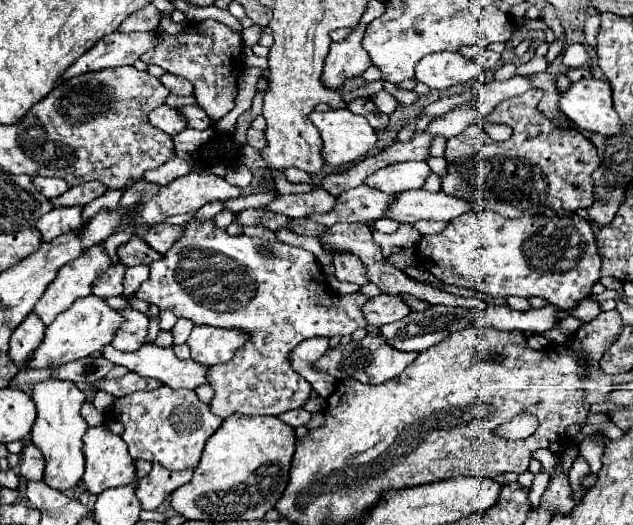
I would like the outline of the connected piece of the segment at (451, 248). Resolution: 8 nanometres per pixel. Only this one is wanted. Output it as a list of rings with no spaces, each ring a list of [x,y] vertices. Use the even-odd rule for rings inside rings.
[[[547,210],[539,216],[523,216],[523,218],[505,218],[501,214],[495,214],[495,212],[467,212],[455,220],[451,220],[447,224],[447,228],[439,234],[429,234],[429,236],[423,236],[419,246],[417,246],[417,252],[419,252],[419,264],[423,270],[431,272],[433,276],[437,276],[439,280],[443,280],[445,284],[455,284],[457,287],[464,287],[473,289],[479,294],[485,294],[493,296],[493,298],[505,298],[509,294],[513,296],[523,296],[523,298],[529,298],[529,296],[539,296],[539,298],[545,298],[547,302],[559,306],[559,308],[569,308],[569,306],[575,306],[575,302],[579,302],[579,298],[587,298],[591,294],[591,288],[595,282],[599,282],[601,274],[599,274],[599,268],[601,268],[601,256],[597,252],[597,244],[595,244],[595,236],[591,232],[591,226],[585,218],[581,218],[579,214],[575,212],[569,212],[569,210]]]

